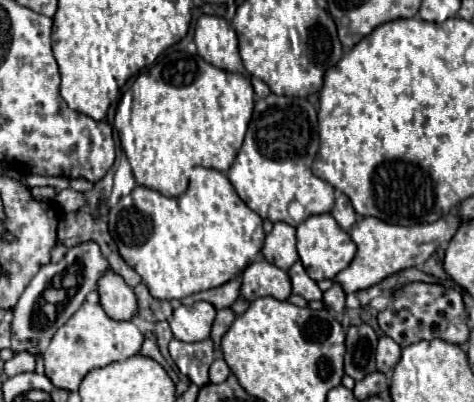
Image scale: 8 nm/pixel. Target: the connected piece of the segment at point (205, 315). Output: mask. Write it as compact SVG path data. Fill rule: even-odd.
M197 301L189 307L181 305L173 311L173 317L169 319L173 337L185 343L205 341L209 337L213 319L215 319L215 307L205 301Z

